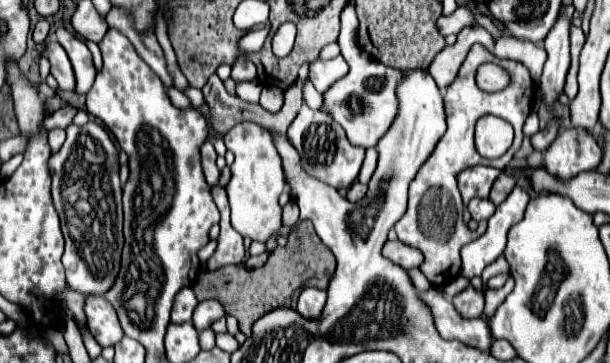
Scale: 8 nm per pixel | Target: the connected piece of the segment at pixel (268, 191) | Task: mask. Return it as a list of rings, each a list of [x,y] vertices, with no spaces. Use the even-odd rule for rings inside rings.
[[[236,125],[224,135],[224,143],[236,157],[232,163],[232,179],[226,185],[232,209],[232,227],[252,241],[268,241],[282,229],[282,207],[278,197],[284,191],[286,177],[280,153],[276,151],[274,141],[236,141]]]

